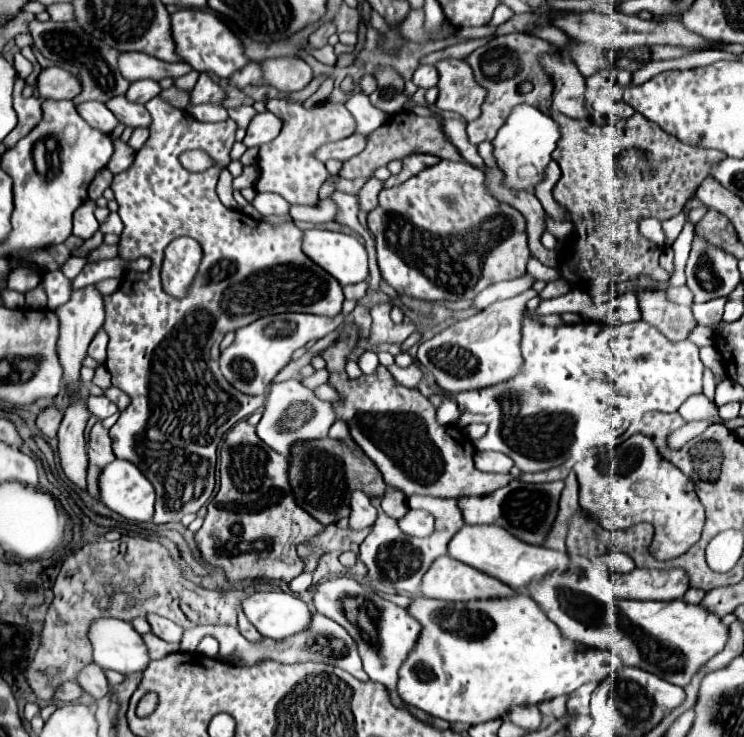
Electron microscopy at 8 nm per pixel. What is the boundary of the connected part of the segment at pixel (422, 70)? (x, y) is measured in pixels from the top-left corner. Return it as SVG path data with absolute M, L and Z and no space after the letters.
M420 65L414 71L412 81L422 89L430 89L430 87L434 87L438 83L438 71L436 71L434 65Z

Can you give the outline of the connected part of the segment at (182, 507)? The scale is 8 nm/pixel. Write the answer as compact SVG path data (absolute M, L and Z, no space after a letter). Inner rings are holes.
M162 97L150 99L146 103L146 109L152 115L150 137L146 145L136 153L132 167L114 177L112 190L119 205L117 212L124 225L120 235L120 255L124 259L148 257L152 261L152 267L146 273L126 273L122 277L120 289L112 295L106 295L104 329L110 337L106 369L112 375L112 385L120 387L132 399L110 429L114 455L118 459L134 463L154 485L156 513L152 521L170 523L180 521L186 513L196 513L210 499L214 491L216 449L220 439L238 421L250 417L264 403L264 397L242 395L222 377L218 369L218 347L224 335L272 313L314 313L336 317L342 309L344 293L340 283L330 273L326 273L320 265L302 253L302 231L292 221L270 227L268 223L256 221L242 211L232 211L220 203L216 195L216 181L220 169L230 163L228 153L236 131L236 123L232 119L204 123L194 119L186 109L172 107ZM188 149L202 149L216 161L216 165L202 173L186 171L180 165L178 155ZM182 235L196 239L202 247L204 257L188 297L178 301L162 291L160 265L164 247Z

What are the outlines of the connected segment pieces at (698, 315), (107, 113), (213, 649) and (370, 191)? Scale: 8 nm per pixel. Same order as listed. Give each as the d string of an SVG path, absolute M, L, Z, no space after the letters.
M710 299L706 303L694 303L692 305L692 313L694 313L694 319L700 323L700 325L708 325L708 323L714 323L718 319L722 319L722 313L724 313L724 301L726 299Z
M88 101L88 103L78 105L78 113L82 115L82 119L84 119L90 127L94 127L94 129L106 133L106 135L110 135L110 133L116 129L116 125L120 123L118 117L116 117L106 105L94 103L94 101Z
M204 637L200 643L198 643L198 653L206 655L206 657L218 657L218 641L214 637Z
M374 177L370 181L366 181L366 185L356 193L360 211L368 213L368 211L372 211L378 205L378 193L380 193L380 189L382 189L382 181L378 181Z

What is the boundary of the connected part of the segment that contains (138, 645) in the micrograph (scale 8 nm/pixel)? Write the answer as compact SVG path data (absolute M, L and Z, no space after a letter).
M98 619L90 627L94 663L124 675L142 673L150 665L150 651L142 635L126 621Z

